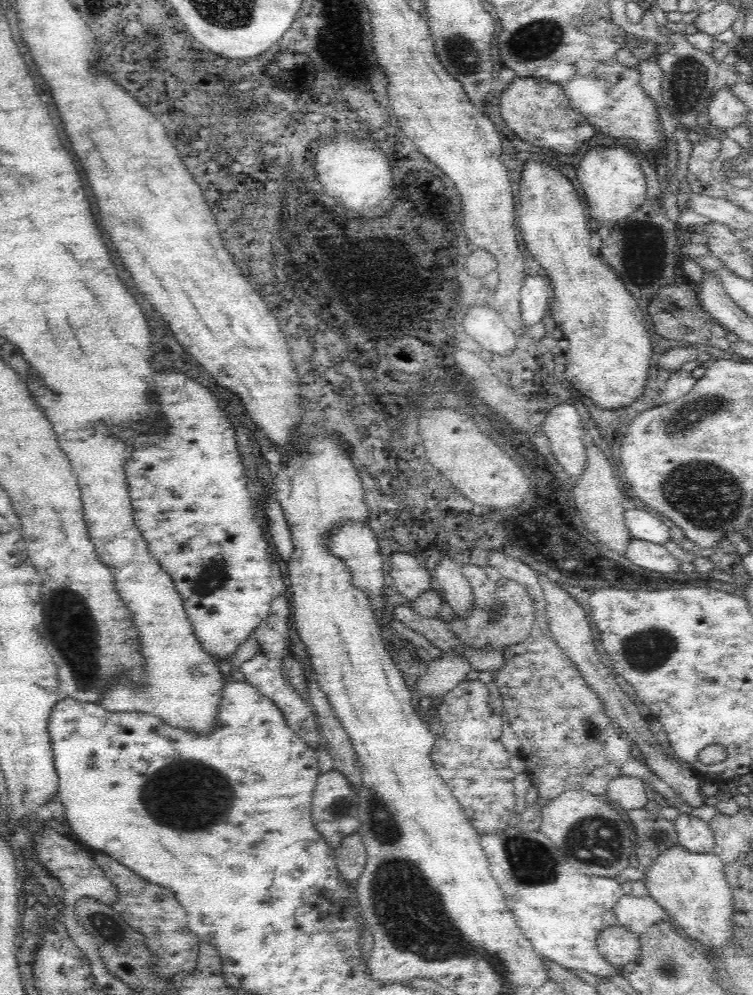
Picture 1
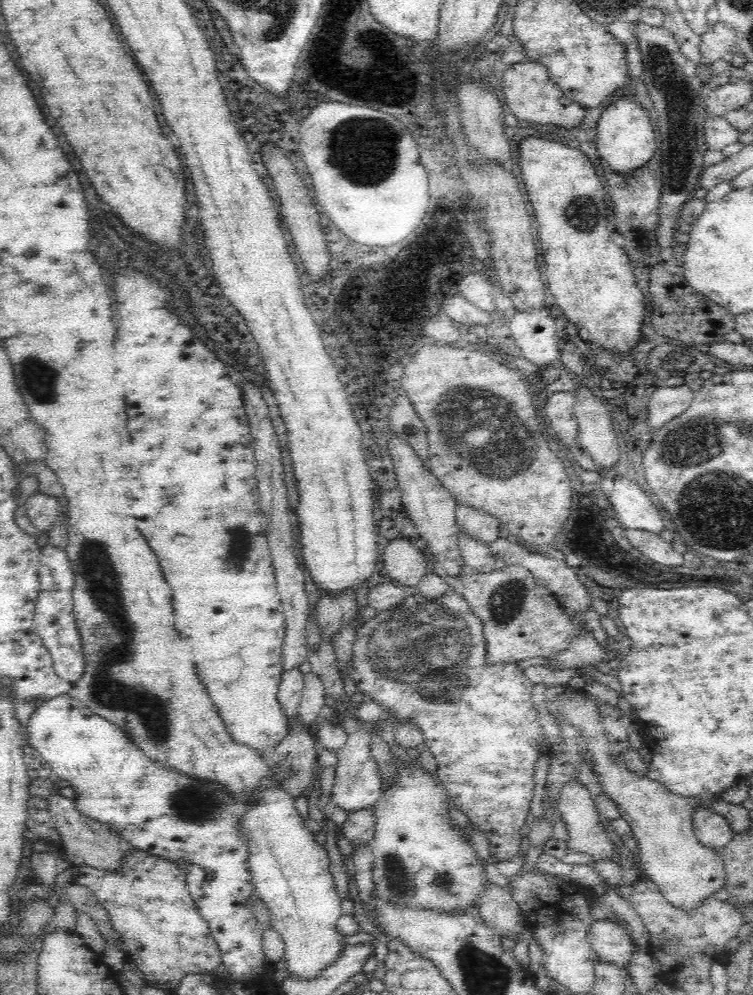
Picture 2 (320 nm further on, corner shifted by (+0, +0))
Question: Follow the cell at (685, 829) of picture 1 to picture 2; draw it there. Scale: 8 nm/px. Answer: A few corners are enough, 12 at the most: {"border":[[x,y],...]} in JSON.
{"border":[[710,809],[695,812],[693,829],[711,848],[735,835],[726,817]]}

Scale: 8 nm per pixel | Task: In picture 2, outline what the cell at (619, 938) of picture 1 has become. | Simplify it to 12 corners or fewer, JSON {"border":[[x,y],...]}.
{"border":[[597,920],[587,941],[602,961],[623,970],[634,945],[620,925]]}

